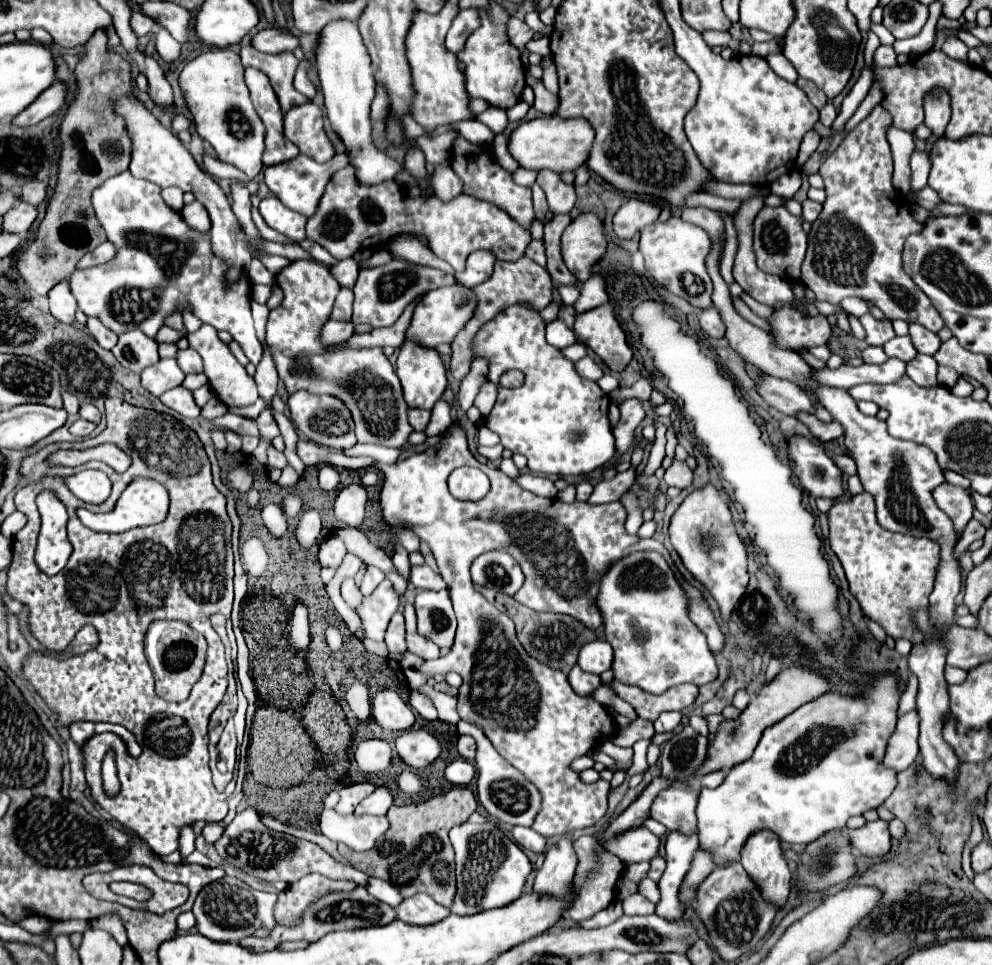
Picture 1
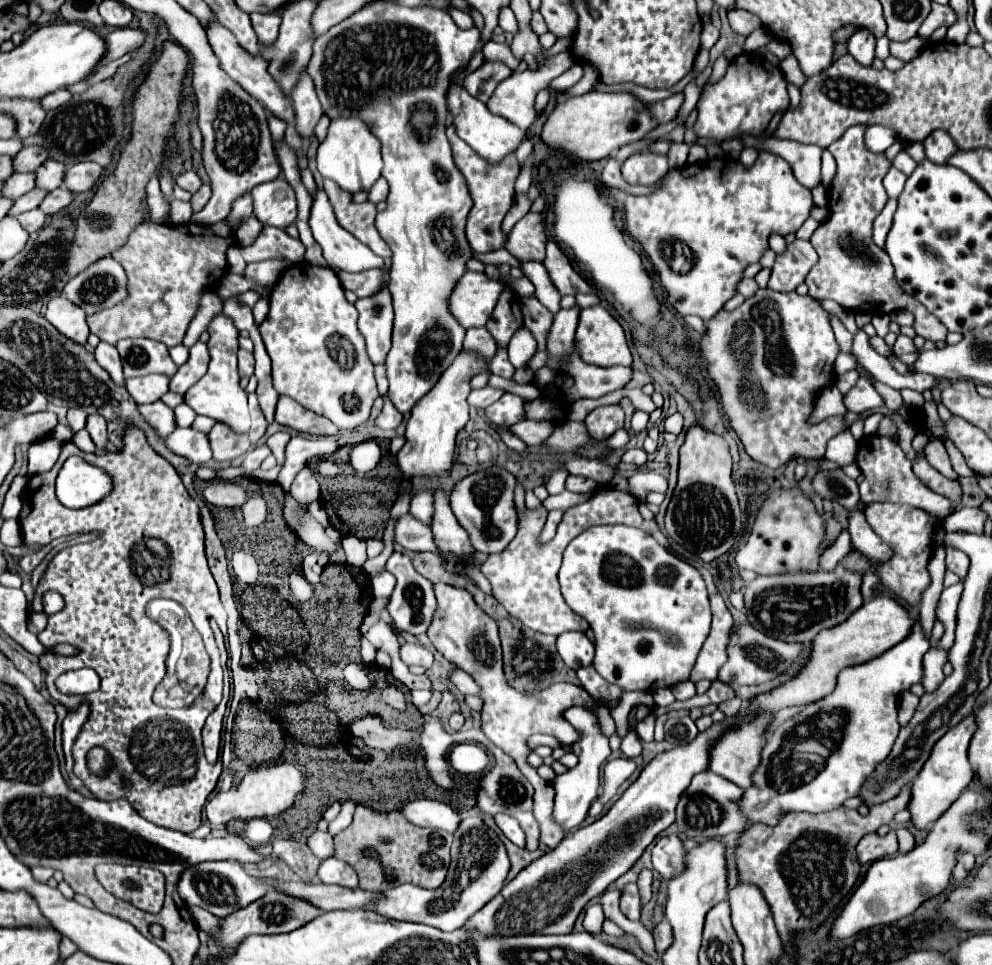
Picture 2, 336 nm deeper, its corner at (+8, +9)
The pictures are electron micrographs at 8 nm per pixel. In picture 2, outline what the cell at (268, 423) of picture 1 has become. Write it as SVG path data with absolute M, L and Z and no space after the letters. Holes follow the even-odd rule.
M216 423L210 429L208 441L210 441L212 453L214 453L214 461L218 461L218 463L238 459L252 447L248 441L248 435L238 435L232 429L228 429L228 425L224 425L224 423Z

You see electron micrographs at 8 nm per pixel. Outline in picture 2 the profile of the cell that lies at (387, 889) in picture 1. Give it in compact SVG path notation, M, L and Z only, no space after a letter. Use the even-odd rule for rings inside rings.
M330 857L320 863L318 877L322 883L328 883L328 885L340 885L340 887L348 887L348 889L358 887L356 871L348 863L344 863L336 857Z

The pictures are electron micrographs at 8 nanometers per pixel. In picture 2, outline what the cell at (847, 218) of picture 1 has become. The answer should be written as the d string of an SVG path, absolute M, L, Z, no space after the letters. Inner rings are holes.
M854 125L828 147L836 159L838 173L830 187L830 217L810 239L820 259L806 275L806 285L810 289L808 295L814 299L834 299L840 307L854 313L892 313L906 309L914 315L914 329L920 337L934 343L944 341L948 329L932 317L920 301L902 291L896 283L888 253L872 241L872 223L888 201L882 179L888 173L890 163L884 155L870 153L864 147L864 131L866 125Z

